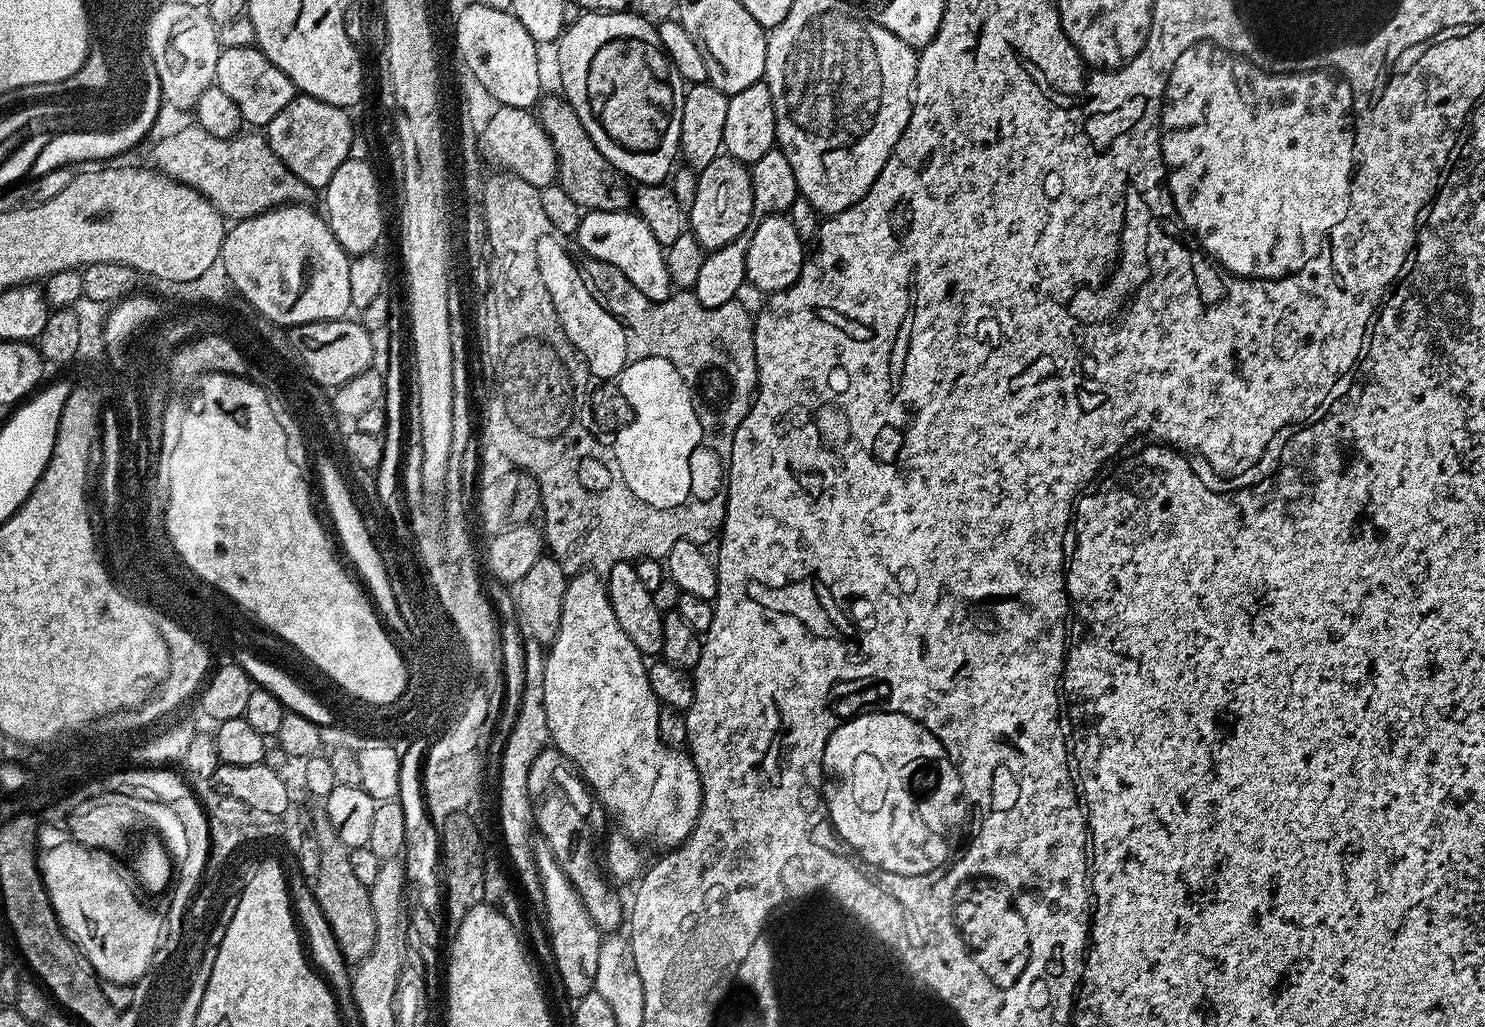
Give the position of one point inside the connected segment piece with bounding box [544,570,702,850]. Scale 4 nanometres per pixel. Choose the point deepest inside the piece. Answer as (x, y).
(603, 714)

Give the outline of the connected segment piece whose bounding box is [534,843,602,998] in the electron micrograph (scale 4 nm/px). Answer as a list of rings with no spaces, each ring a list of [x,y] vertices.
[[[547,843],[544,844],[535,845],[534,855],[536,873],[540,875],[539,899],[544,900],[544,920],[548,923],[548,944],[552,947],[552,960],[560,971],[560,980],[564,983],[565,990],[572,998],[579,998],[593,991],[602,933],[590,918],[566,869],[560,865],[557,853],[552,853],[553,849]]]

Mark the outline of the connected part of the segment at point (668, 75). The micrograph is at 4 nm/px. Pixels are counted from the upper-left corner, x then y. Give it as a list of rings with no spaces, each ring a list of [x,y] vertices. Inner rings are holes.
[[[632,10],[623,12],[584,12],[573,24],[567,25],[560,33],[559,43],[561,52],[561,86],[562,95],[578,114],[582,126],[586,126],[586,134],[598,146],[598,150],[610,161],[617,170],[629,181],[637,185],[663,184],[669,179],[680,151],[680,127],[682,126],[682,102],[686,91],[686,81],[680,77],[678,70],[672,65],[672,59],[664,50],[664,43],[656,33],[657,25],[653,21],[645,20],[643,16]]]

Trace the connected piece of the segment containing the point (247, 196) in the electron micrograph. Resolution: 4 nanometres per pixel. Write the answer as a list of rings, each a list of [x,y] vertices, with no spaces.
[[[189,123],[189,128],[180,128],[169,136],[164,136],[152,148],[151,163],[170,178],[198,190],[229,221],[245,220],[251,216],[261,216],[281,206],[308,206],[313,203],[314,189],[302,178],[298,178],[280,161],[278,154],[268,144],[263,135],[255,136],[248,130],[235,136],[215,136],[202,130],[199,124]]]

